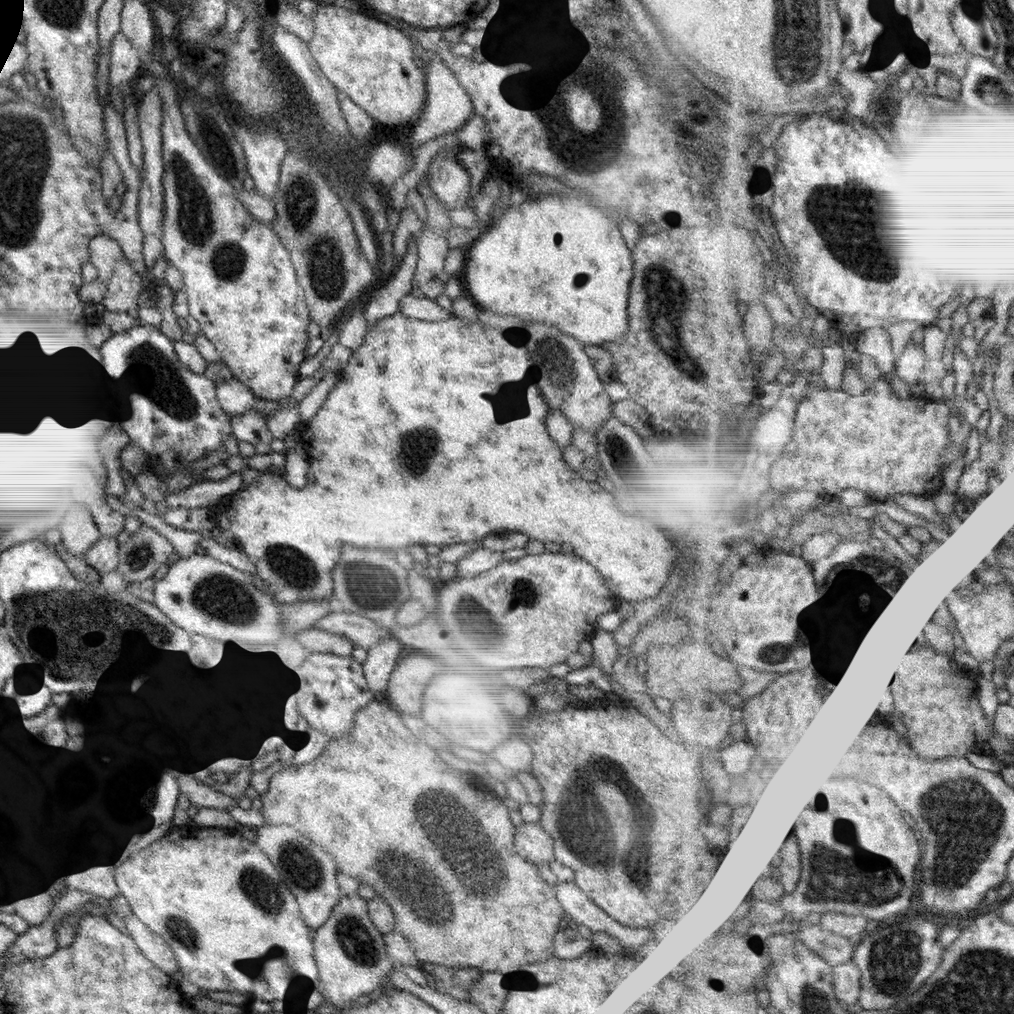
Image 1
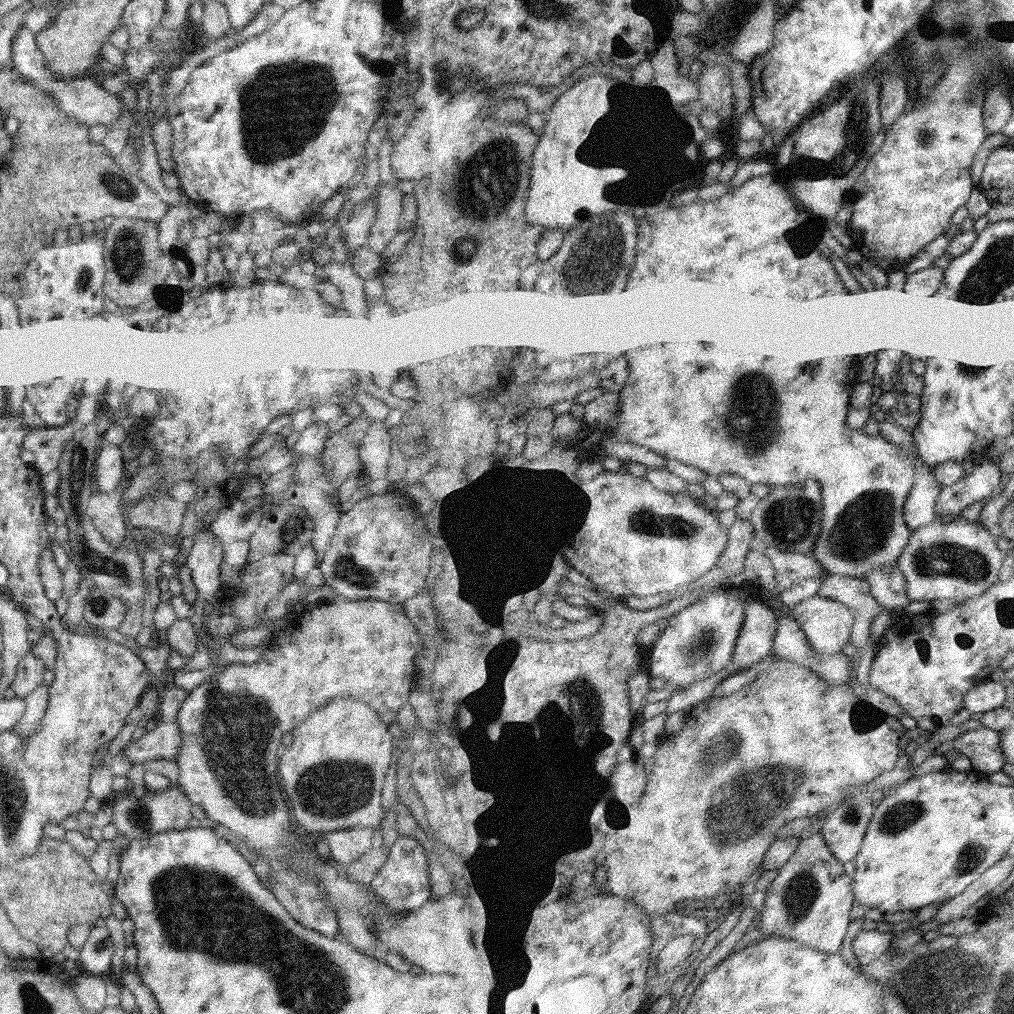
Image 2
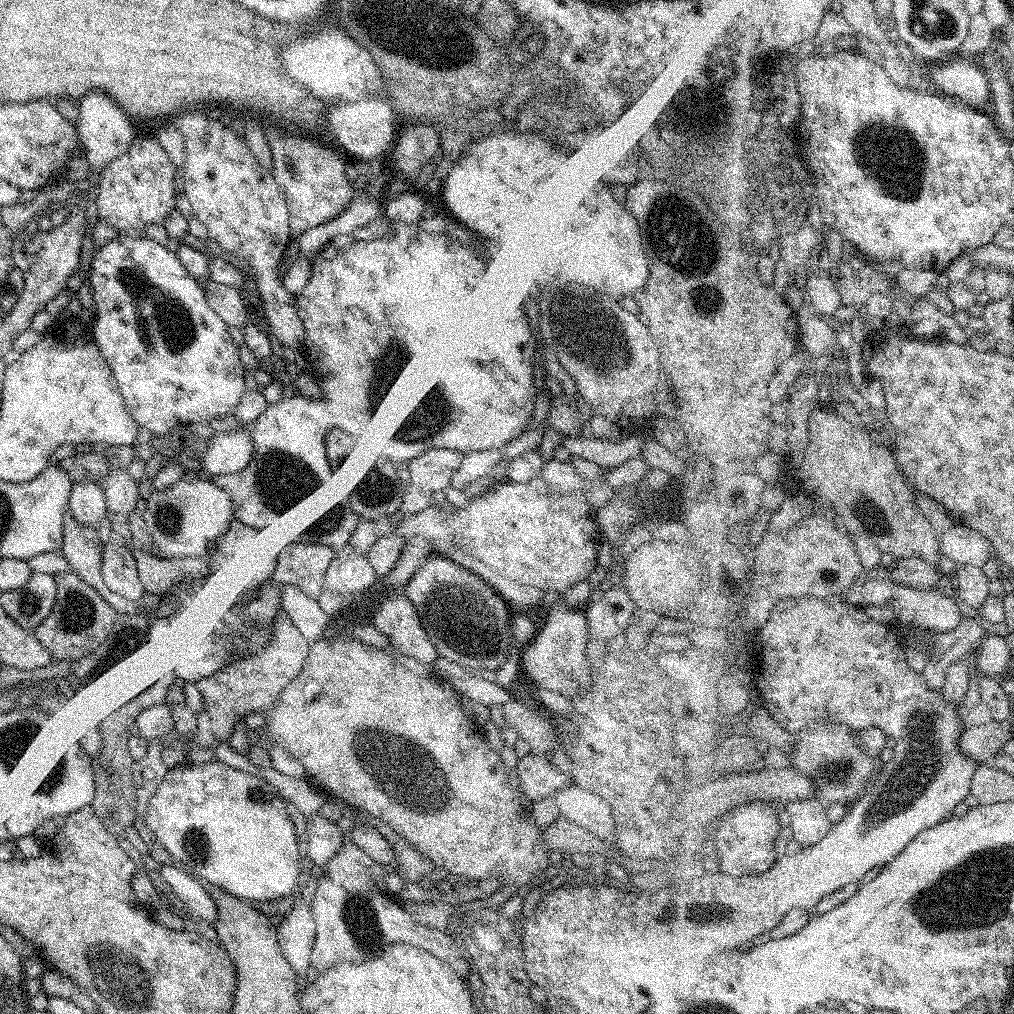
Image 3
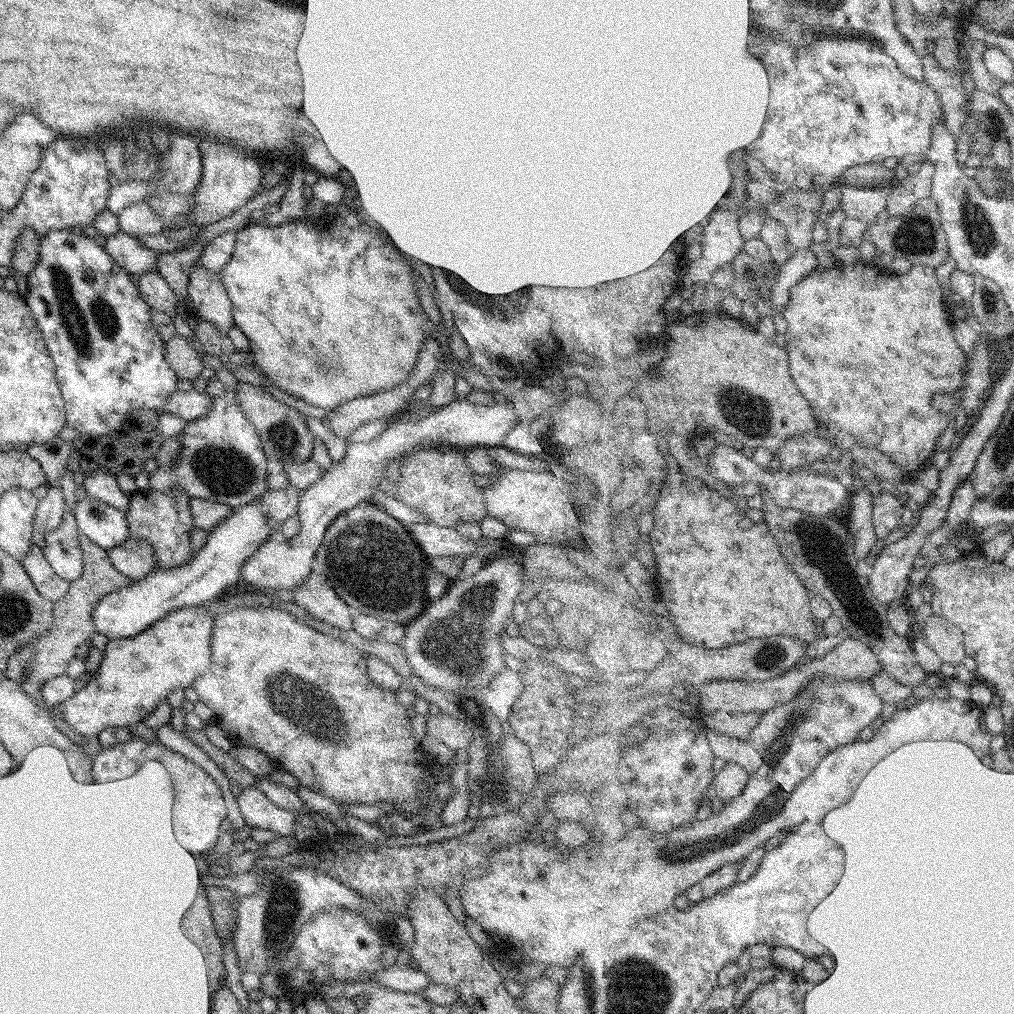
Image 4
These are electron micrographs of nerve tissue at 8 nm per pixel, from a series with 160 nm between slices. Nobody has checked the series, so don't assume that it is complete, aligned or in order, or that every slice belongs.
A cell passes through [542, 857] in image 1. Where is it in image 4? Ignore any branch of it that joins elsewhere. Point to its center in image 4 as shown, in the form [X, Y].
[456, 735]

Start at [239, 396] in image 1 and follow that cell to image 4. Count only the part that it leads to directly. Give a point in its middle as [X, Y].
[154, 289]

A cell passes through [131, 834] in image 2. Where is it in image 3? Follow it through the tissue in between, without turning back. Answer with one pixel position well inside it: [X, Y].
[991, 787]

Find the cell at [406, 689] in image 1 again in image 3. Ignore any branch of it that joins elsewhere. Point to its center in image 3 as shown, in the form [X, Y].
[396, 618]

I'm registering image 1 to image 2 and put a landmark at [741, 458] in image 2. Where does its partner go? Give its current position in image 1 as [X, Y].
[420, 527]

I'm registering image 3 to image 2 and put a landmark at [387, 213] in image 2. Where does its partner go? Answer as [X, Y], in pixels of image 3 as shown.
[782, 256]

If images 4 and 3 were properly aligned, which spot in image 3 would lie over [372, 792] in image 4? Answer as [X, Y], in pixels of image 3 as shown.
[451, 842]

